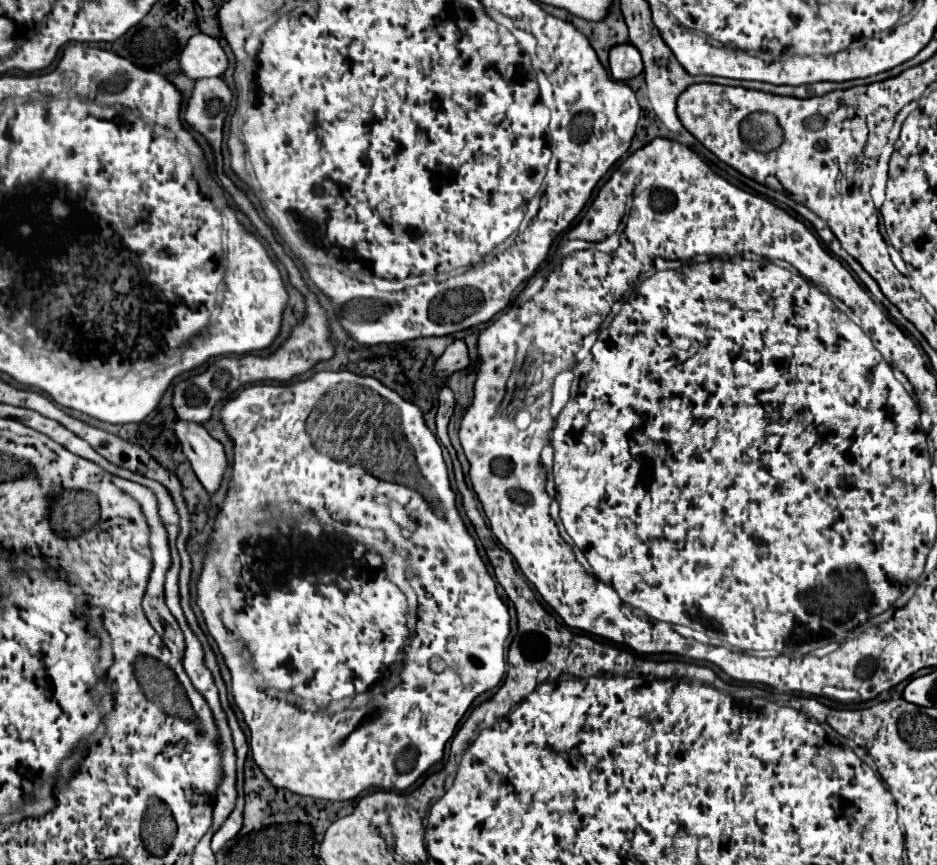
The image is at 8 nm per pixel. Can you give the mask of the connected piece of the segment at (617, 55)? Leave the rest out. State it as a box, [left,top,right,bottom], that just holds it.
[608,43,642,79]

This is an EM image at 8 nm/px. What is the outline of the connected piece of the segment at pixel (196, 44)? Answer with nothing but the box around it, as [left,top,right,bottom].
[178,33,228,81]

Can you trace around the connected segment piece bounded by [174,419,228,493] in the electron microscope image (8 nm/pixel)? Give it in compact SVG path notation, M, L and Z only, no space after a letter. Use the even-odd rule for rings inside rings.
M180 419L174 423L174 435L180 441L182 453L190 461L198 481L208 493L214 493L220 485L224 469L228 467L228 459L222 445L212 439L202 425Z

